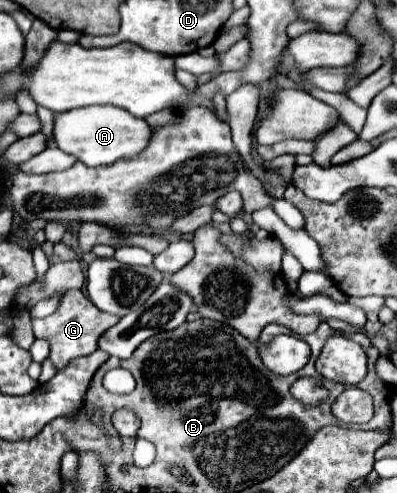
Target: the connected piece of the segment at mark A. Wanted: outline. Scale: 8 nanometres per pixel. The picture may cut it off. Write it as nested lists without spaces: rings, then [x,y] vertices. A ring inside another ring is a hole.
[[[89,106],[57,114],[53,140],[63,152],[77,156],[87,166],[111,166],[117,160],[139,156],[147,148],[151,134],[153,128],[149,126],[149,122],[143,118],[135,118],[125,108]]]

